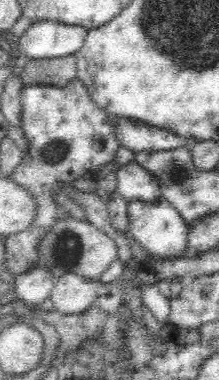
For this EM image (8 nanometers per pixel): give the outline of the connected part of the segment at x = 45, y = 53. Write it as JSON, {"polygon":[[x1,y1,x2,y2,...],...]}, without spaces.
{"polygon":[[36,21,18,41,21,55,29,59,59,59,81,50,87,27,57,21]]}

